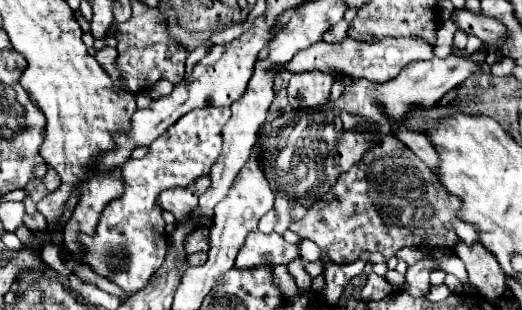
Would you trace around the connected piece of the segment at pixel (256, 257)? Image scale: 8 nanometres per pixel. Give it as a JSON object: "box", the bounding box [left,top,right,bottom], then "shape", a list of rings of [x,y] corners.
{"box":[234,232,300,268],"shape":[[[250,232],[244,246],[240,248],[234,266],[236,268],[256,268],[260,264],[288,264],[300,258],[298,244],[288,244],[280,234],[262,234]]]}

